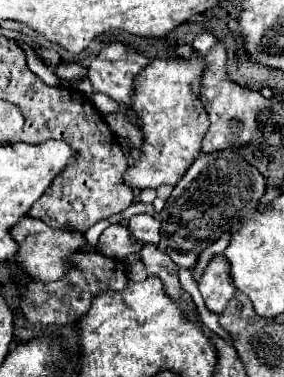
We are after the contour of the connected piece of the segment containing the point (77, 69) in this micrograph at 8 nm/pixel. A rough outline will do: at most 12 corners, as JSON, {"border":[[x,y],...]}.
{"border":[[58,64],[62,80],[86,78],[82,64]]}

